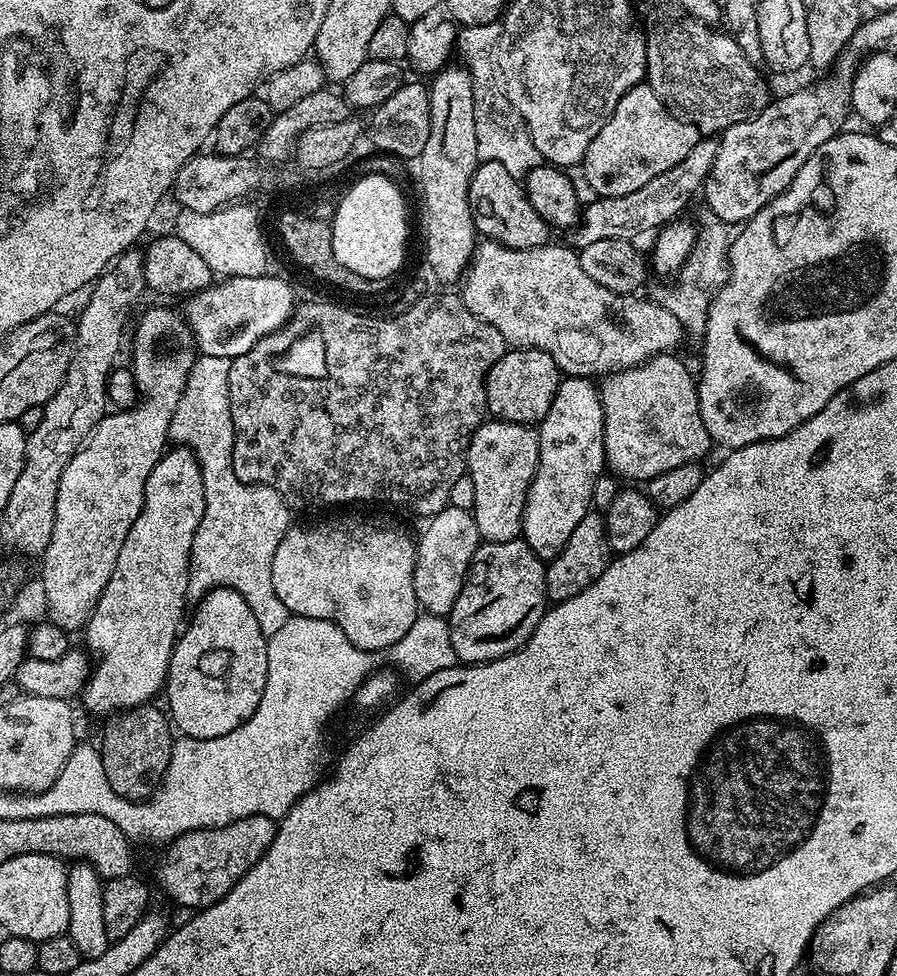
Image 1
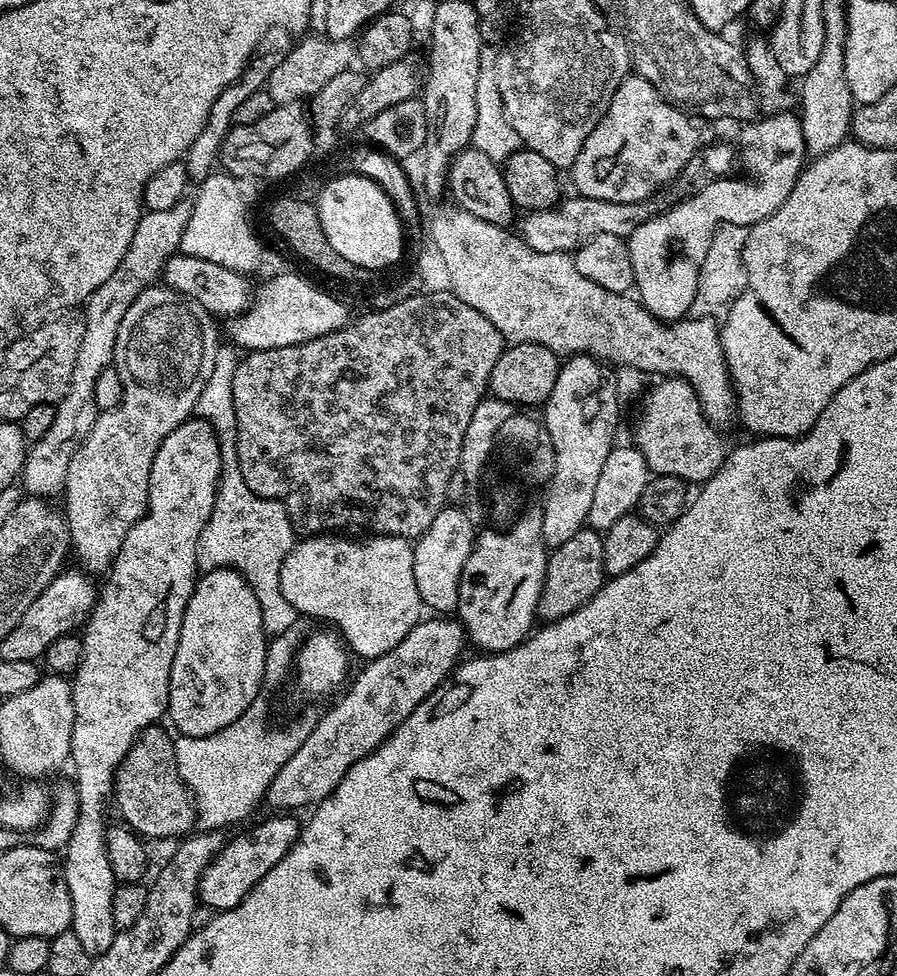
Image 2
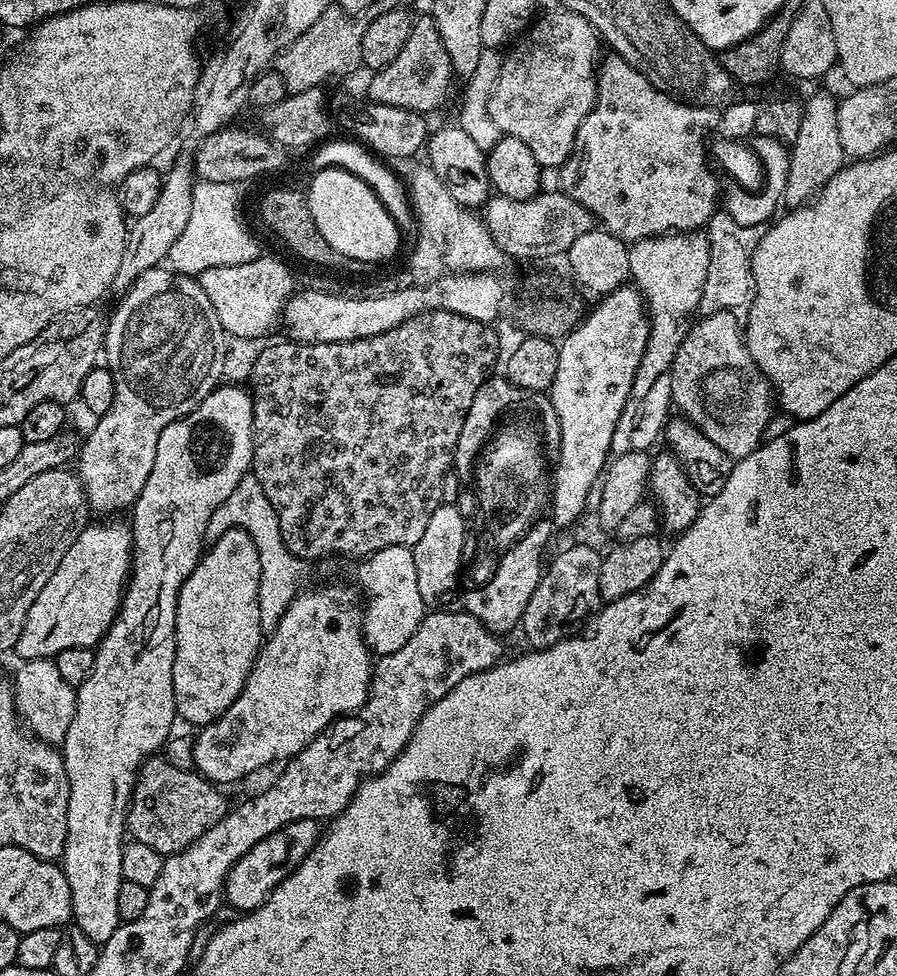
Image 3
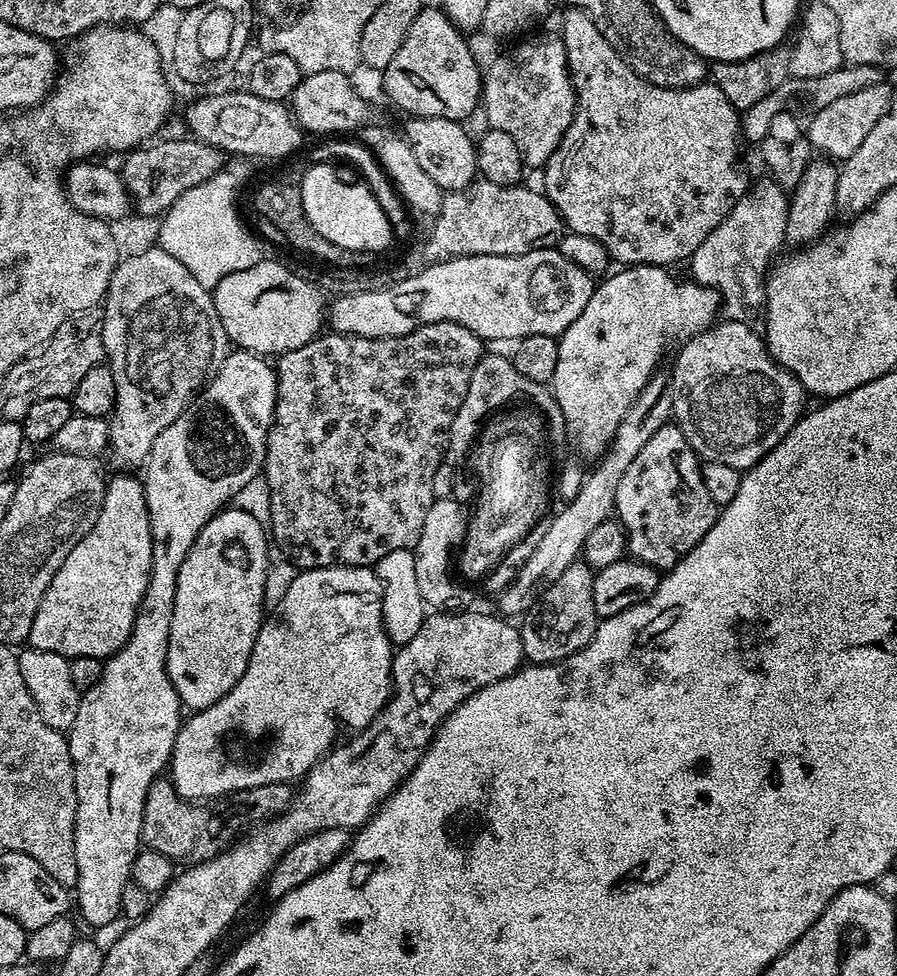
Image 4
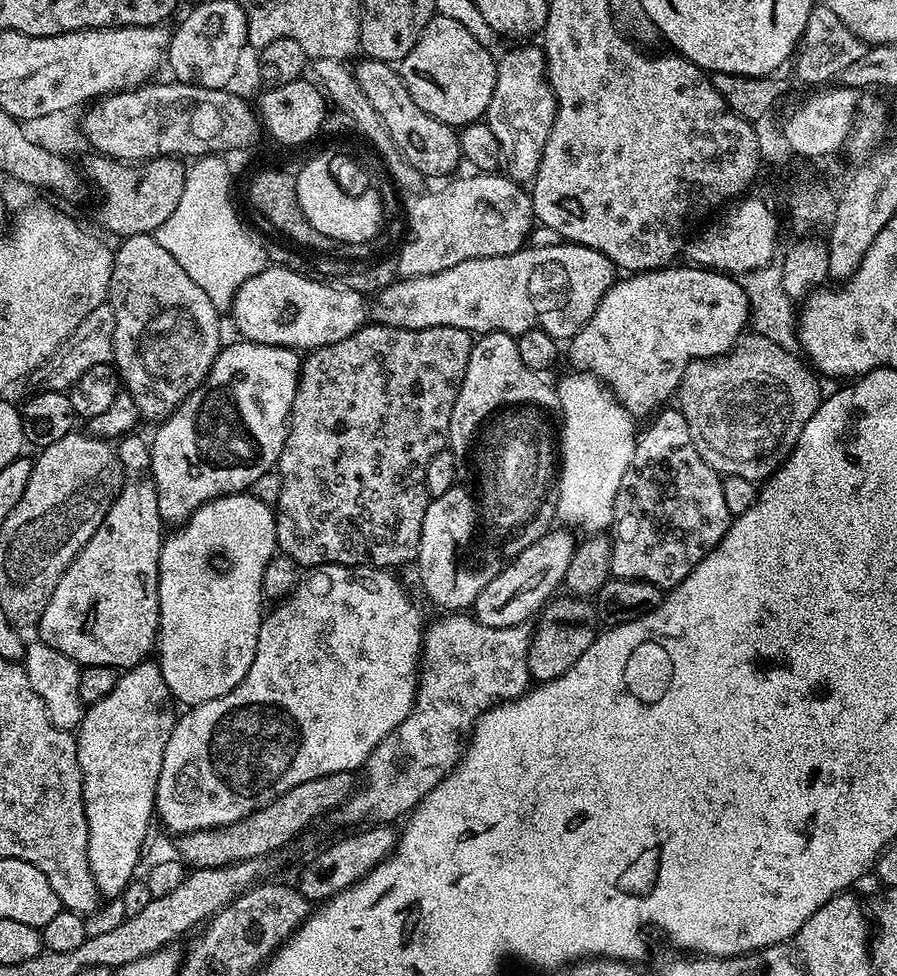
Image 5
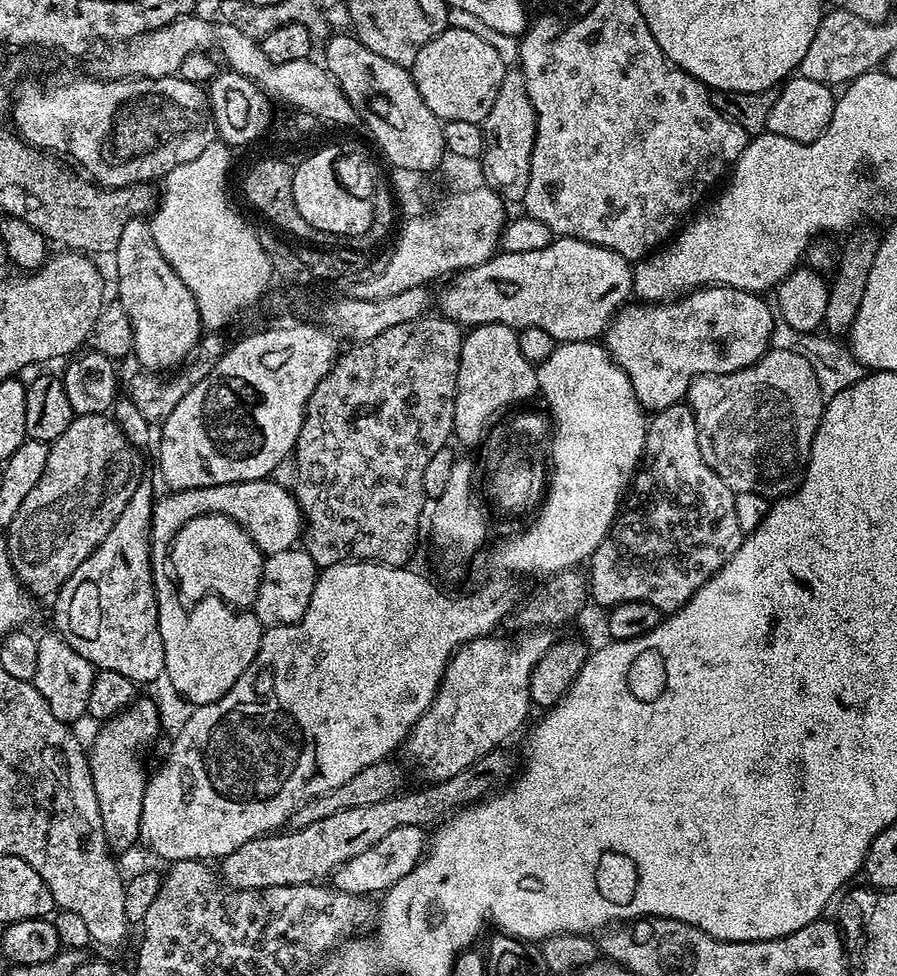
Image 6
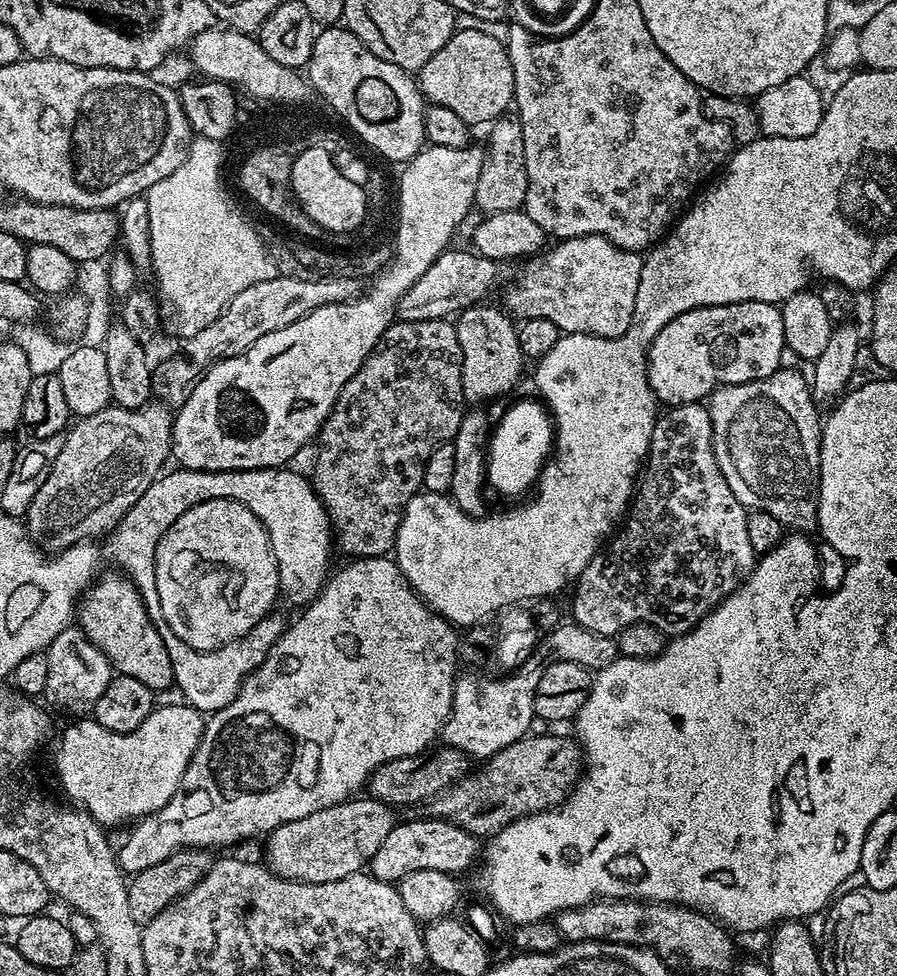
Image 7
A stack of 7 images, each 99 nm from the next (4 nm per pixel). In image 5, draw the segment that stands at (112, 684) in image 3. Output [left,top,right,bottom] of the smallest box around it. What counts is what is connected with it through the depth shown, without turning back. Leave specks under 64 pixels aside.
[75,339,302,898]

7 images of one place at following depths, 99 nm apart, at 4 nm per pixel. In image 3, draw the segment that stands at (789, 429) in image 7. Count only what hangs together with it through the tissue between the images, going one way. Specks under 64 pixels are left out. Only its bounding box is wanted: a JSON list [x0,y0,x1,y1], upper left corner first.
[672,311,774,458]

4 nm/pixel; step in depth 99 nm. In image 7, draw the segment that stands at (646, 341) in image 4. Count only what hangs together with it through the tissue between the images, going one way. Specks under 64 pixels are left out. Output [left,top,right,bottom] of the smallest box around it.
[648,300,784,406]

